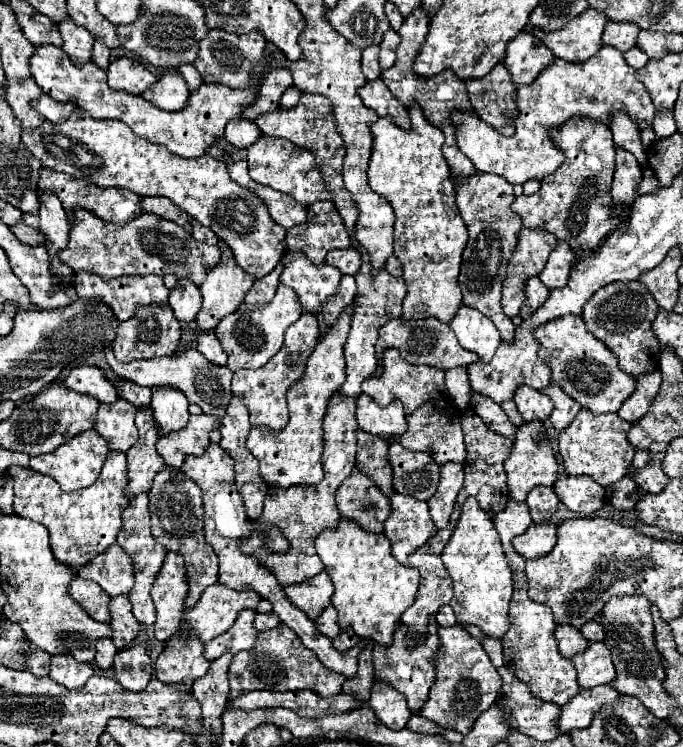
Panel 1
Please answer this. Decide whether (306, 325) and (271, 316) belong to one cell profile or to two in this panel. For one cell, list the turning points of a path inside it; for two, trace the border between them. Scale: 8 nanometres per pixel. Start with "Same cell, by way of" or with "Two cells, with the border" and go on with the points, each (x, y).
Two cells, with the border (234, 373), (240, 369), (256, 370), (265, 366), (283, 347), (287, 328), (294, 324), (302, 316), (302, 313)

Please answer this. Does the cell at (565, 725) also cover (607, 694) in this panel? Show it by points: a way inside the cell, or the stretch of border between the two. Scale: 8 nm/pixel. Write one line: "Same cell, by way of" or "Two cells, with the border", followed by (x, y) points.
Same cell, by way of (582, 707)

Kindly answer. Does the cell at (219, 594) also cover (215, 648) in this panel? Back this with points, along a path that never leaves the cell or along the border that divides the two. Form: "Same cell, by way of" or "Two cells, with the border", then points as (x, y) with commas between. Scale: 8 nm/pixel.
Two cells, with the border (204, 643), (214, 640), (217, 636), (231, 628), (241, 610), (256, 610)

